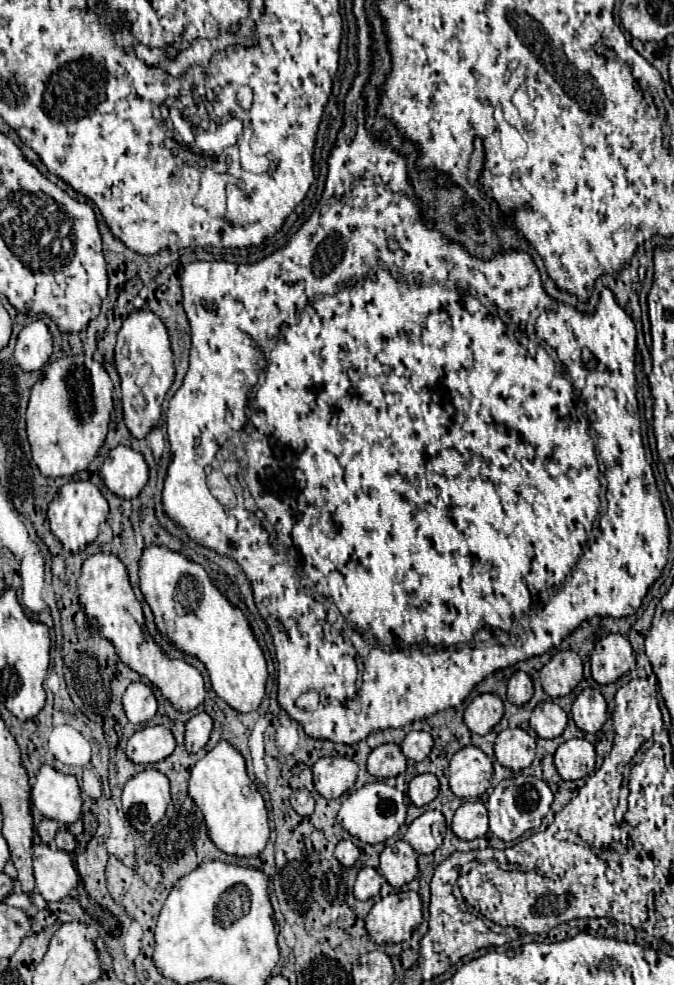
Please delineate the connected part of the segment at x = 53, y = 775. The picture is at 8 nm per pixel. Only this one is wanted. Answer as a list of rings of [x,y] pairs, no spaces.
[[[42,765],[32,787],[32,807],[44,819],[72,825],[80,819],[82,797],[74,775],[58,773],[50,765]]]

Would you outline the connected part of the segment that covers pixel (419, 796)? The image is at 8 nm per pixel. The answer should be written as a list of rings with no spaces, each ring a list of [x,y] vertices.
[[[424,773],[424,775],[416,775],[410,783],[408,783],[408,797],[412,801],[412,805],[422,807],[428,805],[436,795],[438,795],[438,779],[432,773]]]

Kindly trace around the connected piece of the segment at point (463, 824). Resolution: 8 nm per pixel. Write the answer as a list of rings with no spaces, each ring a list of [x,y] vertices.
[[[466,801],[458,807],[452,821],[452,831],[458,839],[472,841],[488,833],[488,813],[482,803]]]

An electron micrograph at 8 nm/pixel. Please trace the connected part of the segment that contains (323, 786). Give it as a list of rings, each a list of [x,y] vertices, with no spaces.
[[[326,757],[312,767],[314,787],[324,799],[338,799],[354,787],[358,765],[344,757]]]

